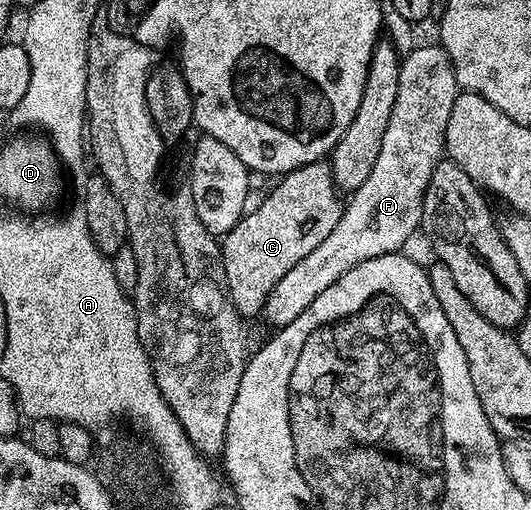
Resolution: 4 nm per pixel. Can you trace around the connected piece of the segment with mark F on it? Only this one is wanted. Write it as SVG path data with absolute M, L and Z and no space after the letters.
M439 44L433 46L417 46L408 55L401 59L399 68L399 86L395 92L395 108L391 108L391 120L387 123L387 133L383 136L383 148L379 148L379 160L375 160L375 169L367 180L357 190L352 191L350 202L344 203L339 224L331 228L331 236L319 244L309 255L303 256L279 284L267 296L263 318L280 328L291 324L319 296L326 288L331 288L343 272L351 272L355 264L363 264L363 260L375 260L375 256L387 256L398 253L401 246L413 233L418 233L421 217L423 216L423 196L427 192L427 184L435 172L438 162L442 161L445 154L445 133L447 120L451 120L451 104L455 104L459 87L455 80L455 72L447 52Z

